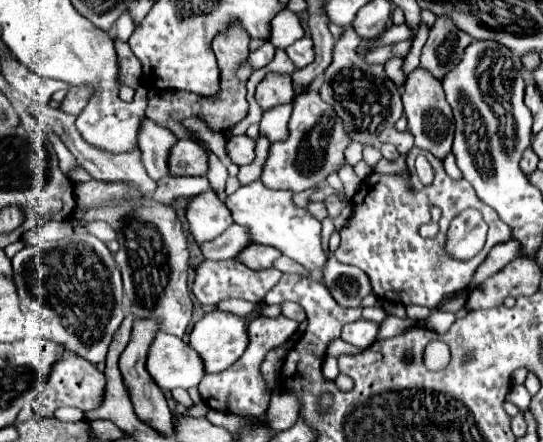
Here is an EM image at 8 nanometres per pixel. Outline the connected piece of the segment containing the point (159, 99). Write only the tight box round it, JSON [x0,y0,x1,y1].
[146,22,250,192]

